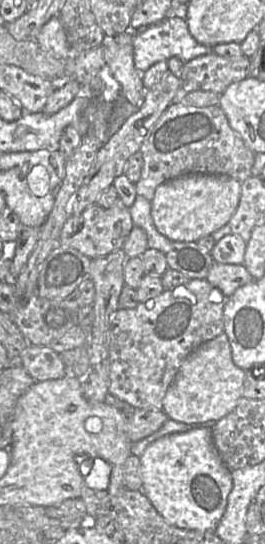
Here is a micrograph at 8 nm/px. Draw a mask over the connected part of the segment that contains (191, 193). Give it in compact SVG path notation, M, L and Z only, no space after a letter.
M188 173L159 185L151 201L158 232L173 242L197 242L228 224L241 195L238 179L223 174Z

